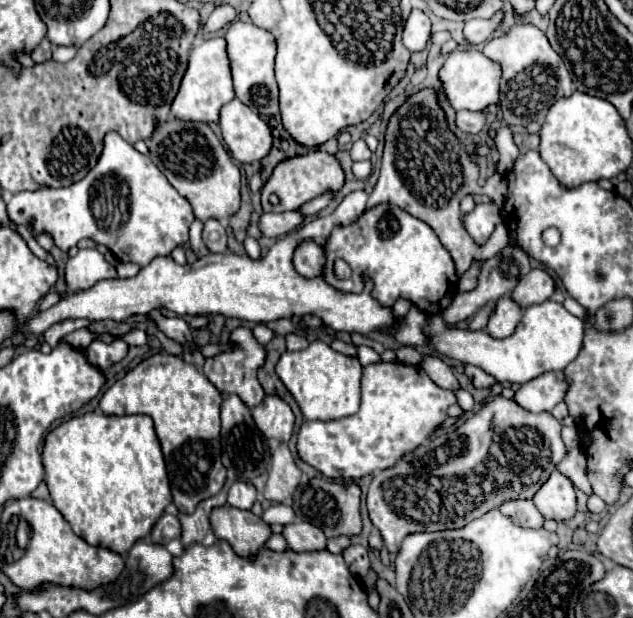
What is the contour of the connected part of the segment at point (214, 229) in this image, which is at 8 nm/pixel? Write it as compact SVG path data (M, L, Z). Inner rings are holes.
M219 220L205 222L203 242L211 252L227 252L227 232Z

